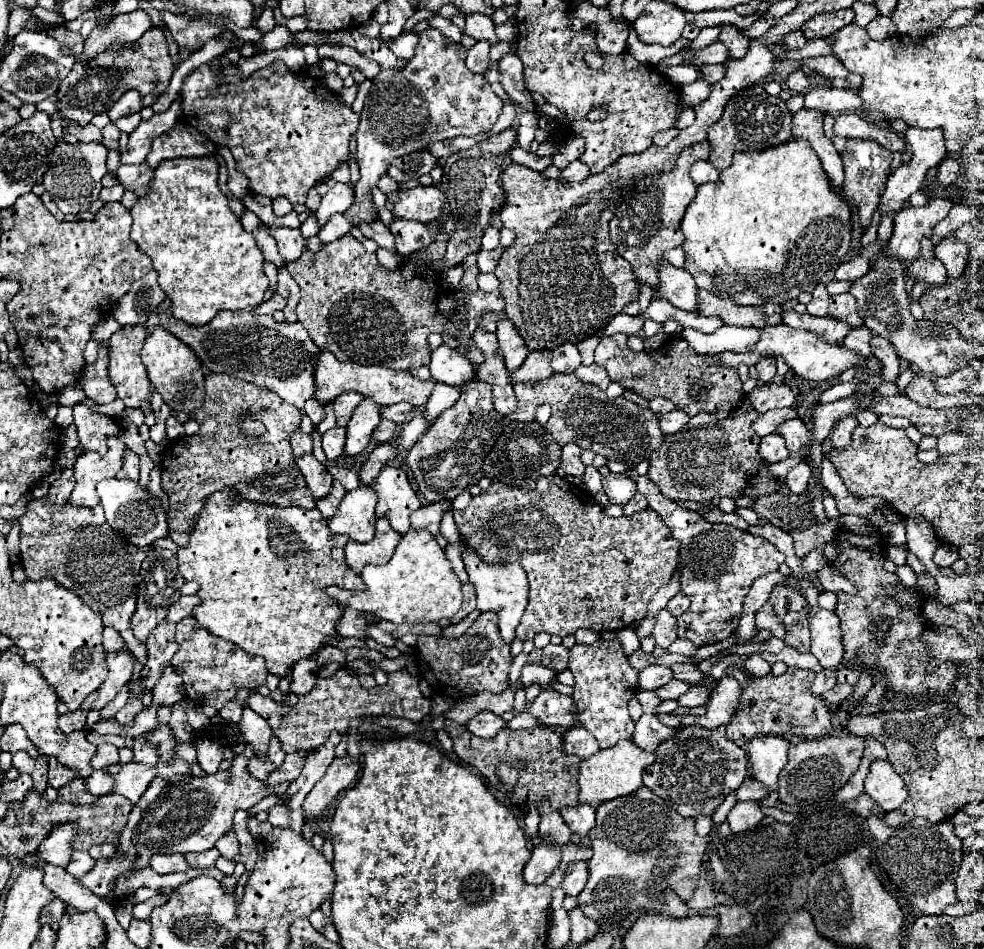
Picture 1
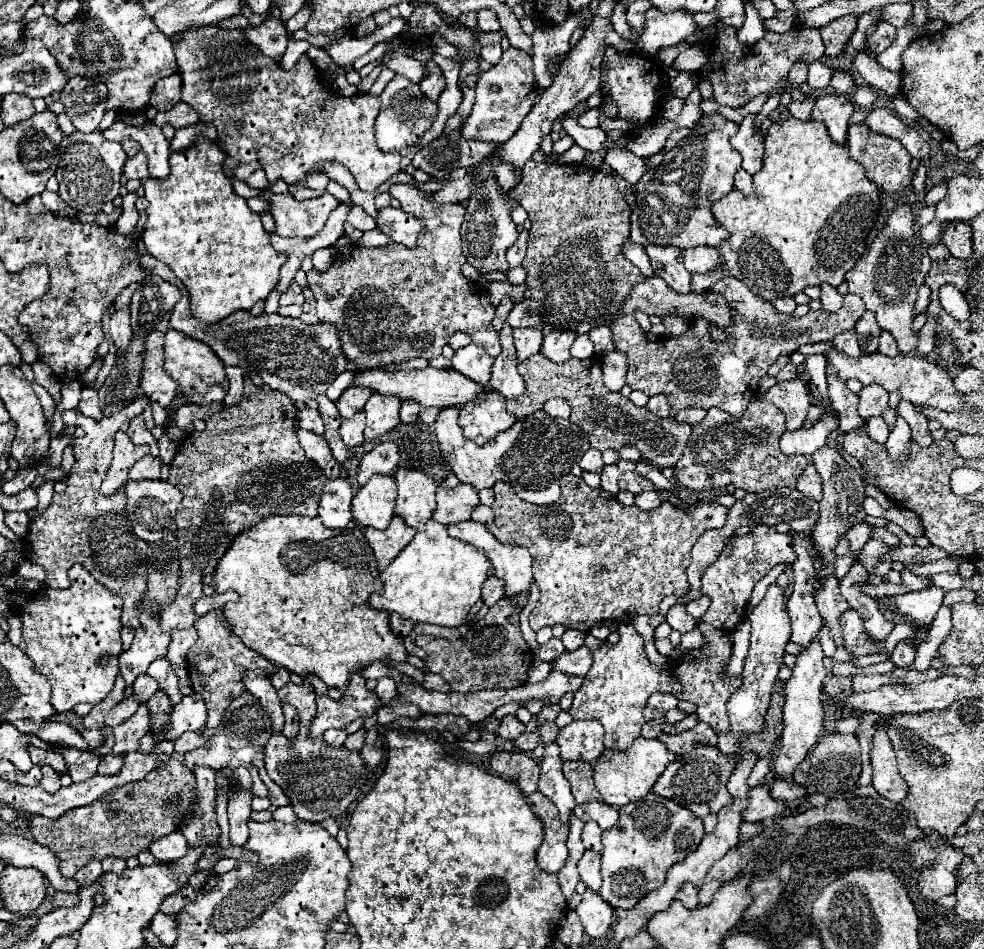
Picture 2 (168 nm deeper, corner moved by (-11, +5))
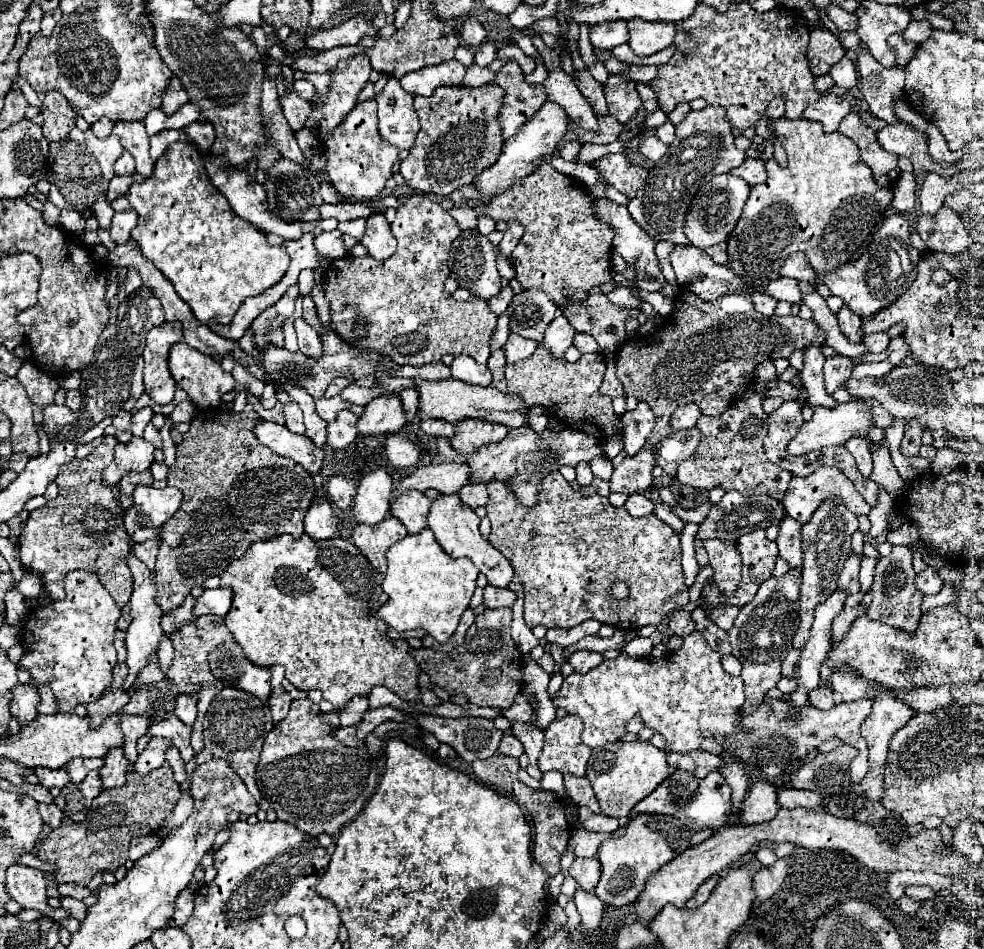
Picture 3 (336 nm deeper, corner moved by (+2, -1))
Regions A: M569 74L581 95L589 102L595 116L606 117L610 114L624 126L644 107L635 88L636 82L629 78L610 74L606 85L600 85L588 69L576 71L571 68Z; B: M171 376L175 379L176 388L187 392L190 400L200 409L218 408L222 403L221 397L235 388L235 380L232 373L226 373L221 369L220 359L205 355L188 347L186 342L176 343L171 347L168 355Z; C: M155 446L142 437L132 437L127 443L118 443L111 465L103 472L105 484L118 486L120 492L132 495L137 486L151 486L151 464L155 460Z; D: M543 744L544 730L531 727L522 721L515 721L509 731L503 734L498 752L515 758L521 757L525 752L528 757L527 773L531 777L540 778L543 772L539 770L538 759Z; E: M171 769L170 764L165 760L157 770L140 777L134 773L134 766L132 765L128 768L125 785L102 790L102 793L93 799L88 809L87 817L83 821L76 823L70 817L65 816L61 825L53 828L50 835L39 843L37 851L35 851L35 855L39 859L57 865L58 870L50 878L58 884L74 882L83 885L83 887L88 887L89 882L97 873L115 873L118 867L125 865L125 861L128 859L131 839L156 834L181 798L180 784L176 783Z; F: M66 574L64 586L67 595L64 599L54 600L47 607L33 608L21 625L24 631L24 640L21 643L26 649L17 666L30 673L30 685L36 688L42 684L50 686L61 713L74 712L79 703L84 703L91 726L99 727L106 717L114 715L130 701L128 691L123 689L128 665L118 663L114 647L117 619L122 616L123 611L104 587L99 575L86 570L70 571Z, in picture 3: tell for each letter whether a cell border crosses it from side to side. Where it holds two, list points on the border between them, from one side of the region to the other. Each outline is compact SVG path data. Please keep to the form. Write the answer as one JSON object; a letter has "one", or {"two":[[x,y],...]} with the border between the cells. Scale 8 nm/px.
{"A":{"two":[[604,85],[603,92],[609,113]]},"B":"one","C":{"two":[[149,470],[141,472],[130,471],[117,483],[118,485]]},"D":{"two":[[507,732],[510,732],[523,745],[524,751]]},"E":"one","F":{"two":[[118,663],[112,669],[110,685],[99,698],[85,705]]}}

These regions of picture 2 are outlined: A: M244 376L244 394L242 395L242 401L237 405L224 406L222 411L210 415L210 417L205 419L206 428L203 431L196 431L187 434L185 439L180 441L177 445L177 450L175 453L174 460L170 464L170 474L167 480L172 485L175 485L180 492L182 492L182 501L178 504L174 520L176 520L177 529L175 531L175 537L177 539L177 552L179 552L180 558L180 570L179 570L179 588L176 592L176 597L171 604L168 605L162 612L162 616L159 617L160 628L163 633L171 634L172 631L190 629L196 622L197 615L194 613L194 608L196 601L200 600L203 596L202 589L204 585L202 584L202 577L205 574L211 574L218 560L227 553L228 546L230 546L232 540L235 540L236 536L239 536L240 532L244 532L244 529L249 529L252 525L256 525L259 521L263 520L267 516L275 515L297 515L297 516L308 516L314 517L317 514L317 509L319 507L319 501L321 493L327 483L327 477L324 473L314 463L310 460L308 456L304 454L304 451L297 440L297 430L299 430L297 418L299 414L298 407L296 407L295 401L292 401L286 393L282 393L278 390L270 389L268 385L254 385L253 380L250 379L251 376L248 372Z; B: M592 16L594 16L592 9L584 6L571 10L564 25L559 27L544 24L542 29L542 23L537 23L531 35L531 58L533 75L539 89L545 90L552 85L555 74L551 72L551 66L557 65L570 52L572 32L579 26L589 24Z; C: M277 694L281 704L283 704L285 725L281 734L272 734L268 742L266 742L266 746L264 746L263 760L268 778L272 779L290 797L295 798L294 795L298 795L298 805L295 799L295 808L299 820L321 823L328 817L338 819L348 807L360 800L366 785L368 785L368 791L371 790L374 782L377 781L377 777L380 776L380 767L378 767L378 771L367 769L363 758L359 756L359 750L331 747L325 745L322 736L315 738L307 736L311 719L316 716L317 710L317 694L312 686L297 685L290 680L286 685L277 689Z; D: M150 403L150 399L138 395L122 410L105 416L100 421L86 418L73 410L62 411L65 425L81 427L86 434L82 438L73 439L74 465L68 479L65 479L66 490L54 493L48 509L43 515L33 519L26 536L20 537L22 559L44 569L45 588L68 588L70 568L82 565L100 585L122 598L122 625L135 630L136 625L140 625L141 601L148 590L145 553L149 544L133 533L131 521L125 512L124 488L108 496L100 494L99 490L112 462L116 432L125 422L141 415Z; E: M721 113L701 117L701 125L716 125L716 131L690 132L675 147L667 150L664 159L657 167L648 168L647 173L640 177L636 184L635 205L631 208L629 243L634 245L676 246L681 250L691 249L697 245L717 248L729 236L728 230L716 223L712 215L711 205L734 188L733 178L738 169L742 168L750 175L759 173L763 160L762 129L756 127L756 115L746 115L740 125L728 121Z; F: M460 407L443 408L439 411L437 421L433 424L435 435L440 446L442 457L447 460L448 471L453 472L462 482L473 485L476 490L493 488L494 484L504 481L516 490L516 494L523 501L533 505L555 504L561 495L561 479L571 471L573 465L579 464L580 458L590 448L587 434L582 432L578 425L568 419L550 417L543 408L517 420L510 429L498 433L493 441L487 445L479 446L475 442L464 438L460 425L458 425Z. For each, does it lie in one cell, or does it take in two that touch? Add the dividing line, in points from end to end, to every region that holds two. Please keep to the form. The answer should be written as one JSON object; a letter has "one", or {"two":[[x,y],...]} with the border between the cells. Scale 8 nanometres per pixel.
{"A":"one","B":"one","C":{"two":[[283,704],[288,703],[295,709],[299,727],[297,735],[291,740],[280,734]]},"D":"one","E":{"two":[[738,125],[730,138],[730,143],[739,154],[741,167]]},"F":"one"}

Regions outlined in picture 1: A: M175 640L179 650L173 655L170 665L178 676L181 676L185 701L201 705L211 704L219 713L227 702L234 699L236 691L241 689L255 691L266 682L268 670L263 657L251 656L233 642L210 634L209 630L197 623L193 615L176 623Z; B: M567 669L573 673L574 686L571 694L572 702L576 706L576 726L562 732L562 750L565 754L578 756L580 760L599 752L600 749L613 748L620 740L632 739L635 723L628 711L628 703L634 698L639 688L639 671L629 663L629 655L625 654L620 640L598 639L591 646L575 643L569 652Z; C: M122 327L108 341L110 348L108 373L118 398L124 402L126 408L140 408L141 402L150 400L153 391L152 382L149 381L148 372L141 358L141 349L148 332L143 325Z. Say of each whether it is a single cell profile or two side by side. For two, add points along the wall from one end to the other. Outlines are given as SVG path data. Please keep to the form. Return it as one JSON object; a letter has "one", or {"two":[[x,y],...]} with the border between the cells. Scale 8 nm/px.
{"A":"one","B":{"two":[[577,725],[582,725],[594,737],[600,748]]},"C":"one"}

